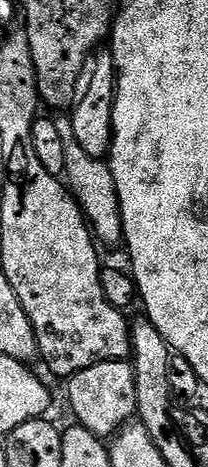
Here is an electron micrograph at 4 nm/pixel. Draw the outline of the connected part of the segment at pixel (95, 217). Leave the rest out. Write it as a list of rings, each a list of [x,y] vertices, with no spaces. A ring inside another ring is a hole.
[[[69,118],[57,120],[60,138],[64,140],[64,161],[66,162],[65,182],[78,206],[82,208],[86,222],[90,224],[91,232],[99,244],[107,243],[114,247],[123,242],[122,213],[120,211],[120,197],[116,193],[116,181],[112,181],[112,169],[106,159],[88,157],[84,149],[80,149],[80,141],[76,141],[76,133],[72,133]]]

